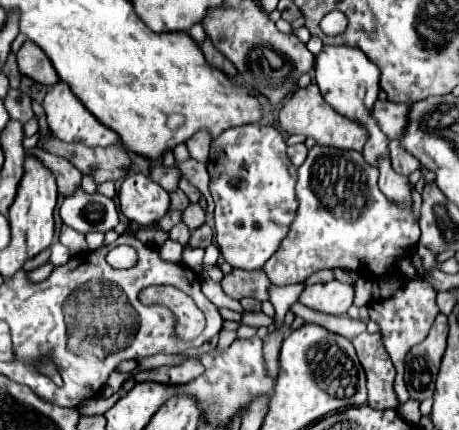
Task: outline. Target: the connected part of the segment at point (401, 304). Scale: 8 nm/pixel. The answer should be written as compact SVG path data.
M406 278L404 282L406 286L398 288L390 298L382 300L382 302L374 302L368 308L370 320L374 320L380 326L380 334L384 340L384 348L388 350L394 368L396 368L396 382L394 382L394 390L396 390L397 398L400 404L406 402L410 397L406 384L404 384L404 358L408 354L408 350L414 344L420 344L430 328L434 318L438 316L438 306L436 306L436 290L432 288L432 284L426 278Z

